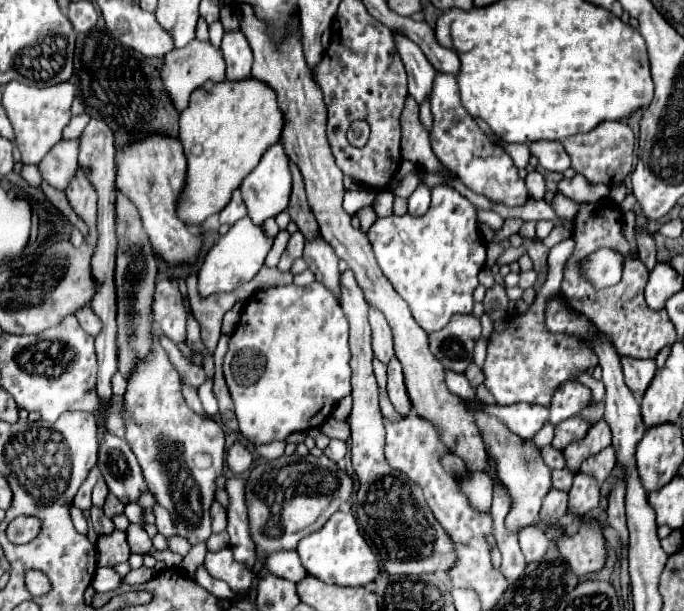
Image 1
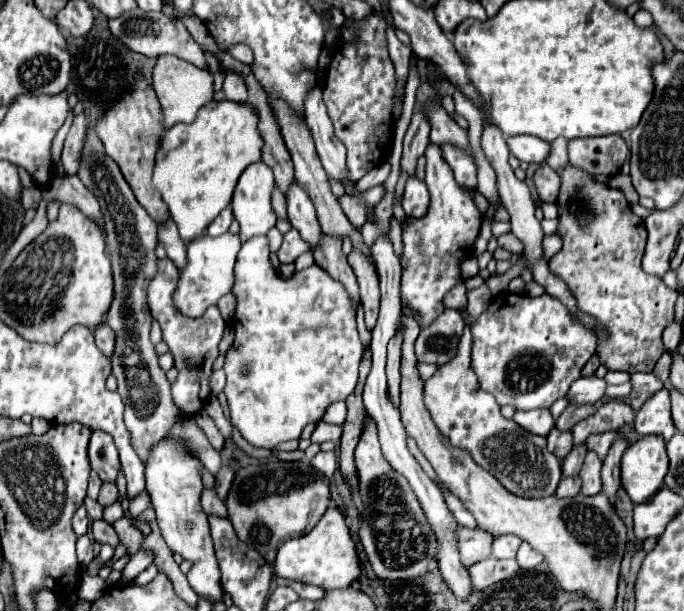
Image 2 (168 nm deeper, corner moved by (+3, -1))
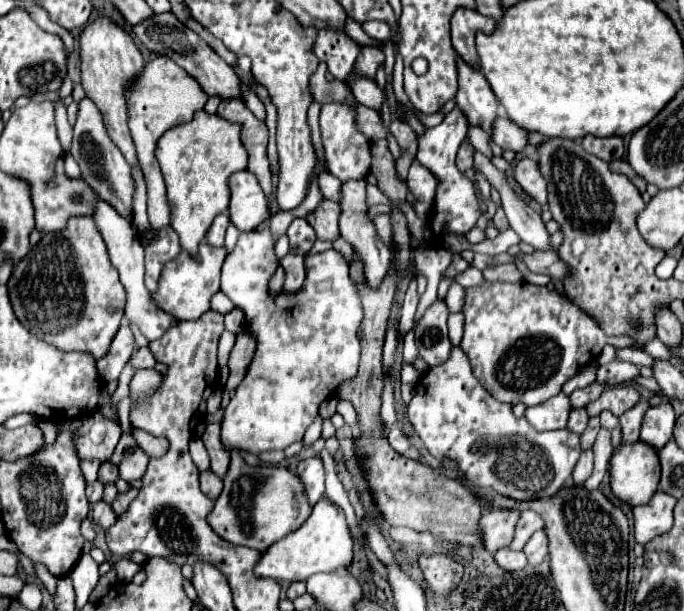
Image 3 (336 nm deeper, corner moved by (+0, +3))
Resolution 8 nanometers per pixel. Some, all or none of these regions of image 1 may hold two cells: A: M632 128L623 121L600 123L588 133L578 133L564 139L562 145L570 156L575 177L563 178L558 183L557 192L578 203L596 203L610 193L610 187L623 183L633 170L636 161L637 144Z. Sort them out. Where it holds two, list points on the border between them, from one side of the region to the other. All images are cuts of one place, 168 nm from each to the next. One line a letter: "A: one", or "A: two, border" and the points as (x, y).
A: two, border (577, 174), (583, 174), (591, 182), (602, 182), (609, 188)

